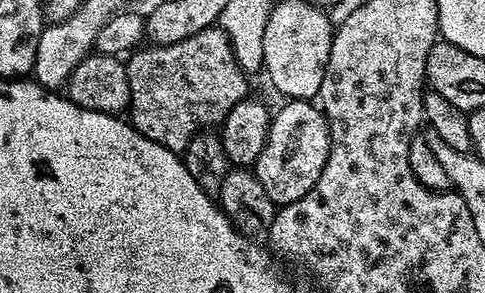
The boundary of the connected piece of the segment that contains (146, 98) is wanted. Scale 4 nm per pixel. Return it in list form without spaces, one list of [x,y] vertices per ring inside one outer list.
[[[217,25],[196,32],[196,36],[188,36],[188,40],[180,40],[176,44],[151,45],[150,50],[144,49],[135,49],[126,62],[130,89],[128,121],[144,137],[160,144],[165,150],[185,152],[195,134],[217,127],[226,119],[231,108],[247,97],[247,75],[236,60],[228,36]]]

